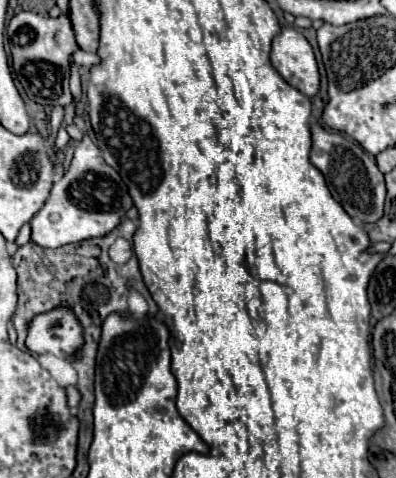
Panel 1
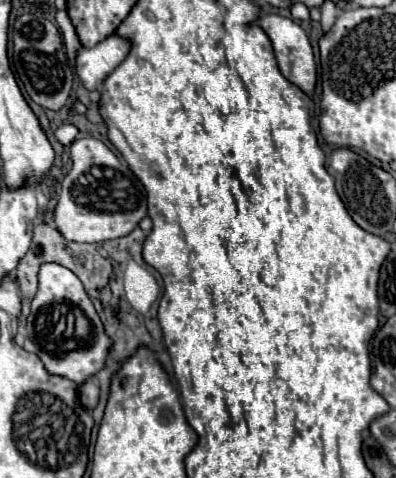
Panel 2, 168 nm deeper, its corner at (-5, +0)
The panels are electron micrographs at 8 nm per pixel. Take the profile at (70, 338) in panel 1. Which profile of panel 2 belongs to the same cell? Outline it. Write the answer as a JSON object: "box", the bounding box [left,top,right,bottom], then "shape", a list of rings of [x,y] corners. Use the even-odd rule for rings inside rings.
{"box":[27,263,111,383],"shape":[[[47,263],[39,271],[39,291],[31,303],[27,319],[29,339],[37,345],[37,355],[53,375],[63,375],[75,383],[83,383],[95,375],[107,357],[111,339],[103,331],[103,323],[89,301],[81,281],[65,267]]]}

